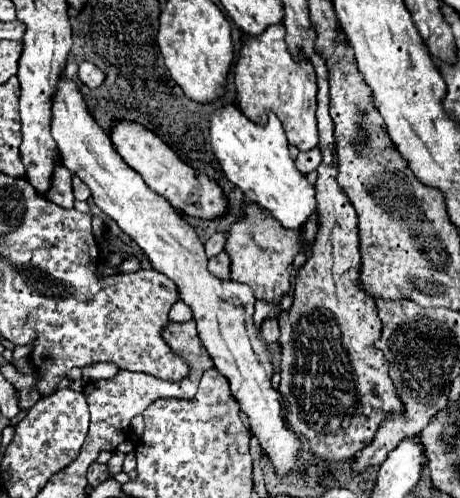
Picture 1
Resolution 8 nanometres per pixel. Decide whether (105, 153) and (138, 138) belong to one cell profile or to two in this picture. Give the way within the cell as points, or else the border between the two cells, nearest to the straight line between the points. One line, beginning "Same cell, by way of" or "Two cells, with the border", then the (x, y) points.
Two cells, with the border (111, 138), (120, 157), (134, 171), (141, 175), (144, 183), (152, 191), (165, 197), (176, 209)

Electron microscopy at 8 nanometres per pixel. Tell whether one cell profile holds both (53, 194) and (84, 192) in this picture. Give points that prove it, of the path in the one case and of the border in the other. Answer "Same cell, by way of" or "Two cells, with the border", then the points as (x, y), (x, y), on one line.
Two cells, with the border (73, 175), (73, 177), (71, 178), (73, 183), (73, 194), (77, 200)

